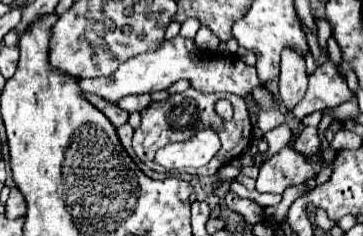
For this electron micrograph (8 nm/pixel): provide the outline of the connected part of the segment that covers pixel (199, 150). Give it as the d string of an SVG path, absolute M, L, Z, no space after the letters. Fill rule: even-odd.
M212 130L196 132L186 144L168 144L156 154L156 162L166 170L206 166L218 152L218 136Z

